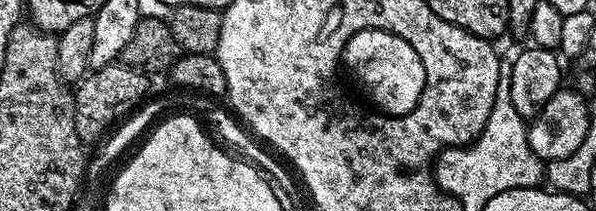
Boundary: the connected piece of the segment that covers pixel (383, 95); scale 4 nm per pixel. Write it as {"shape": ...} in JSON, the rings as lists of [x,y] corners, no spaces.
{"shape":[[[387,30],[356,32],[356,36],[352,36],[352,40],[346,45],[344,66],[362,81],[363,88],[378,105],[375,107],[387,116],[410,114],[426,87],[424,64],[416,48],[412,48],[408,40]]]}

